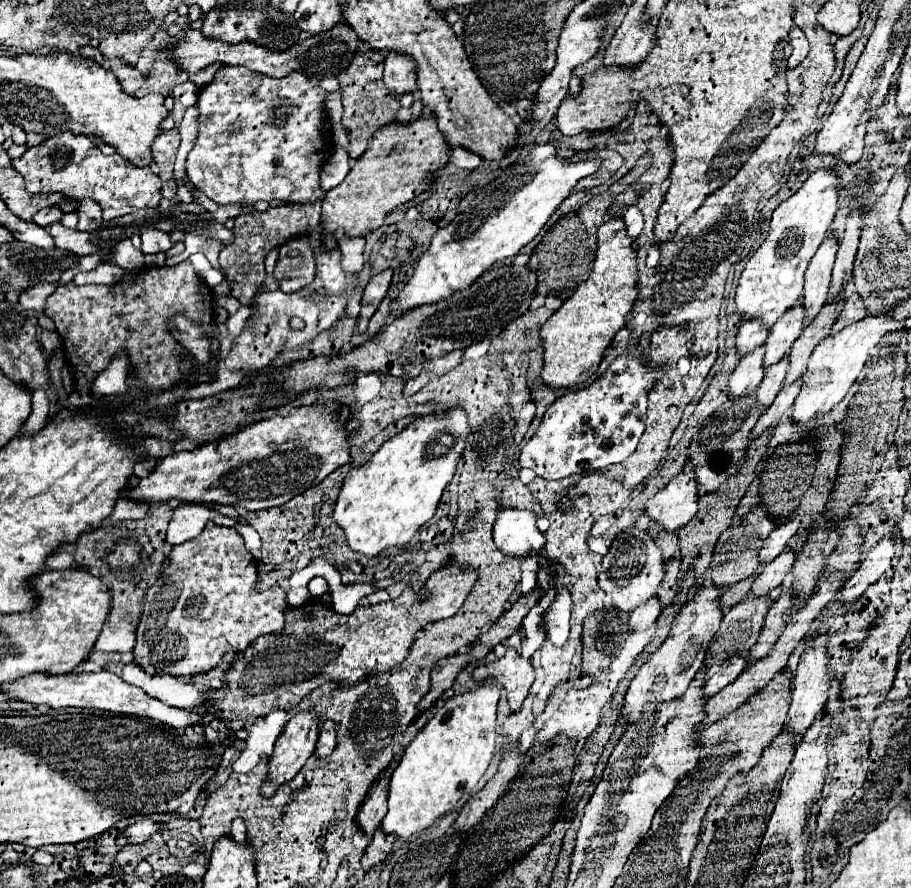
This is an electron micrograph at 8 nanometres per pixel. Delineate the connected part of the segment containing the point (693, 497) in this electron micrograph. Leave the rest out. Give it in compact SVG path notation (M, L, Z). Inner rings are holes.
M684 470L670 480L670 484L648 500L646 514L674 532L688 524L698 510L698 482L694 470Z

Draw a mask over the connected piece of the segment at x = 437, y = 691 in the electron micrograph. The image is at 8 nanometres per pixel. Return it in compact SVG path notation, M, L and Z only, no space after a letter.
M454 654L450 658L438 660L436 668L430 672L430 690L426 694L426 698L422 698L422 702L418 702L418 716L426 710L432 708L432 704L454 684L454 678L458 676L458 672L472 662L474 658L470 654Z

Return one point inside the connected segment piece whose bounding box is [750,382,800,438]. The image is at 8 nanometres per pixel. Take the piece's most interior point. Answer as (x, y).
(786, 396)

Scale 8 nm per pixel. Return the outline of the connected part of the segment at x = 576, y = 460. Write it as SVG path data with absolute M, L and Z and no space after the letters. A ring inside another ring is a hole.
M626 352L590 386L562 394L548 406L536 434L522 448L520 466L534 470L536 476L546 480L562 480L578 472L594 472L608 464L624 462L634 454L644 432L648 392L664 376L664 368L660 368L658 378L650 374L648 368L654 366L654 362Z

